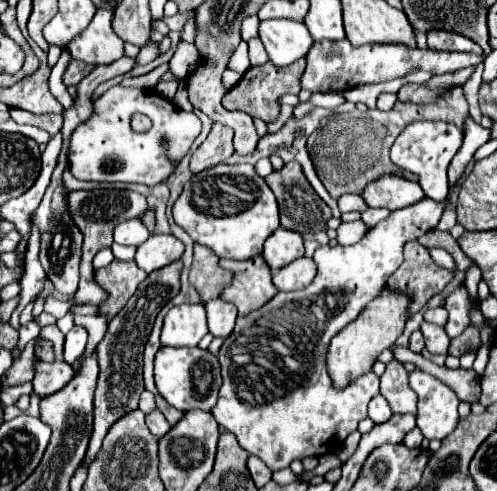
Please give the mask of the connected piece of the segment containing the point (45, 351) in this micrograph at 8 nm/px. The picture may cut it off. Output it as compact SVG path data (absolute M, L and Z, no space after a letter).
M39 339L35 345L35 357L37 361L47 361L53 363L55 361L55 351L53 351L53 343L47 339Z

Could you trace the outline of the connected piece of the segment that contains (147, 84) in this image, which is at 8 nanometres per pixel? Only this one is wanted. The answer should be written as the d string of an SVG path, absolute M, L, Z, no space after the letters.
M159 65L157 69L153 69L151 73L147 73L147 75L141 75L138 77L127 77L123 79L121 85L125 87L135 87L139 89L153 89L155 85L157 85L157 81L159 81L159 77L167 71L169 67L167 65Z

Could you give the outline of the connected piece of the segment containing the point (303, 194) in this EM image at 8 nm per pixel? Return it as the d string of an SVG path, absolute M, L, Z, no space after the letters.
M295 161L283 165L283 169L279 171L273 171L269 177L265 177L265 181L277 197L281 211L281 227L297 231L301 235L327 229L327 221L331 219L331 209L321 201L321 197L317 197L317 193L313 191L309 181L305 181L305 175L301 173L301 167Z

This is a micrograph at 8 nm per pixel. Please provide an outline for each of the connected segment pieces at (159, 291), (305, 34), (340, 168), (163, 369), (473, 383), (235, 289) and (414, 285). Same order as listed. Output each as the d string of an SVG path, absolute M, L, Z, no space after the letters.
M175 261L163 269L157 269L147 275L147 279L139 285L137 293L127 301L127 305L111 319L109 329L103 337L103 341L97 345L97 357L99 357L99 381L97 381L97 393L95 393L95 425L89 439L89 449L81 465L89 467L95 459L95 455L101 449L101 441L107 435L109 427L119 421L123 415L131 413L139 405L139 395L143 393L143 349L149 339L149 333L153 329L155 317L159 311L179 293L179 273L183 263Z
M287 19L261 21L259 39L269 53L269 61L273 61L277 67L291 65L293 61L305 57L309 53L309 47L313 45L307 27L299 21Z
M455 87L437 97L433 103L411 103L411 101L397 101L391 111L359 111L353 109L349 113L335 113L325 119L321 119L321 125L311 133L307 139L307 151L315 165L315 171L329 191L333 199L339 199L345 193L361 193L369 181L375 181L377 177L385 173L393 173L411 181L417 181L413 173L405 173L403 169L397 169L389 161L389 149L393 145L393 139L405 129L405 125L413 121L445 121L445 123L457 123L457 127L463 127L467 111L467 101L463 97L463 89Z
M161 347L155 357L155 383L159 395L181 411L211 411L221 389L221 365L217 355L199 347Z
M393 347L393 359L405 363L405 361L411 361L417 369L425 371L425 373L431 373L435 375L437 379L441 379L445 385L449 385L457 397L461 401L467 401L467 403L475 403L479 401L479 395L481 395L481 387L479 387L479 375L473 371L473 369L447 369L447 367L439 367L435 363L431 363L429 359L409 351L409 349L403 349L403 347Z
M261 255L247 261L221 259L219 265L233 271L233 281L223 289L221 299L233 303L239 315L259 309L277 293L277 289L273 289L271 271Z
M409 241L405 245L405 261L389 277L387 283L389 287L395 289L407 289L407 293L413 299L409 311L415 313L423 305L427 305L427 301L433 295L441 293L445 285L449 285L451 281L453 281L451 271L437 267L423 245L419 245L417 241Z

